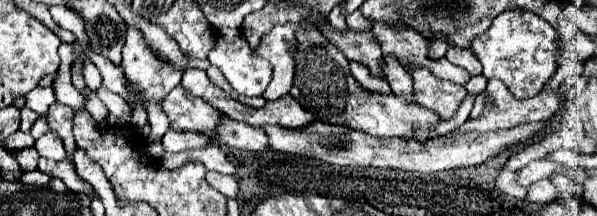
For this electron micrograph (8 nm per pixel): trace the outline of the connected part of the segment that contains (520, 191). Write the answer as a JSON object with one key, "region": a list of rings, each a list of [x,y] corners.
{"region":[[[503,169],[497,176],[495,184],[501,191],[513,197],[525,199],[527,197],[527,188],[519,185],[516,179],[517,172]]]}

